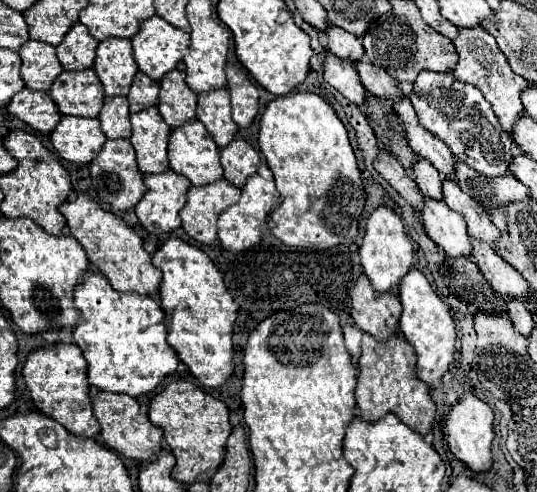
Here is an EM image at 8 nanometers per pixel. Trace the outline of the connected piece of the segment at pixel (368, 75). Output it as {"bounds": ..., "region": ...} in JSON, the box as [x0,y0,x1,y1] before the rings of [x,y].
{"bounds":[355,59,403,101],"region":[[[367,59],[355,61],[355,67],[357,67],[357,73],[359,73],[361,85],[369,93],[373,93],[381,99],[389,99],[389,101],[395,101],[395,97],[403,97],[403,91],[397,87],[395,79],[391,79],[387,75],[387,71],[371,65]]]}

